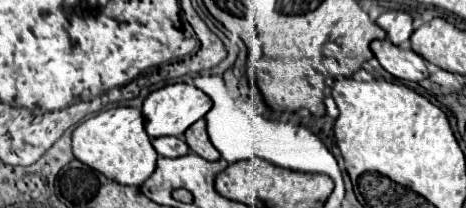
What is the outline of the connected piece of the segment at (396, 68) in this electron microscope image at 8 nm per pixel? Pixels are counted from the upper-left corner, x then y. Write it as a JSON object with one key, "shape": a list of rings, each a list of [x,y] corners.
{"shape":[[[373,40],[371,50],[379,64],[393,74],[399,80],[411,80],[411,82],[421,82],[427,78],[427,66],[425,60],[415,54],[411,48],[399,48],[391,44],[389,40]]]}

